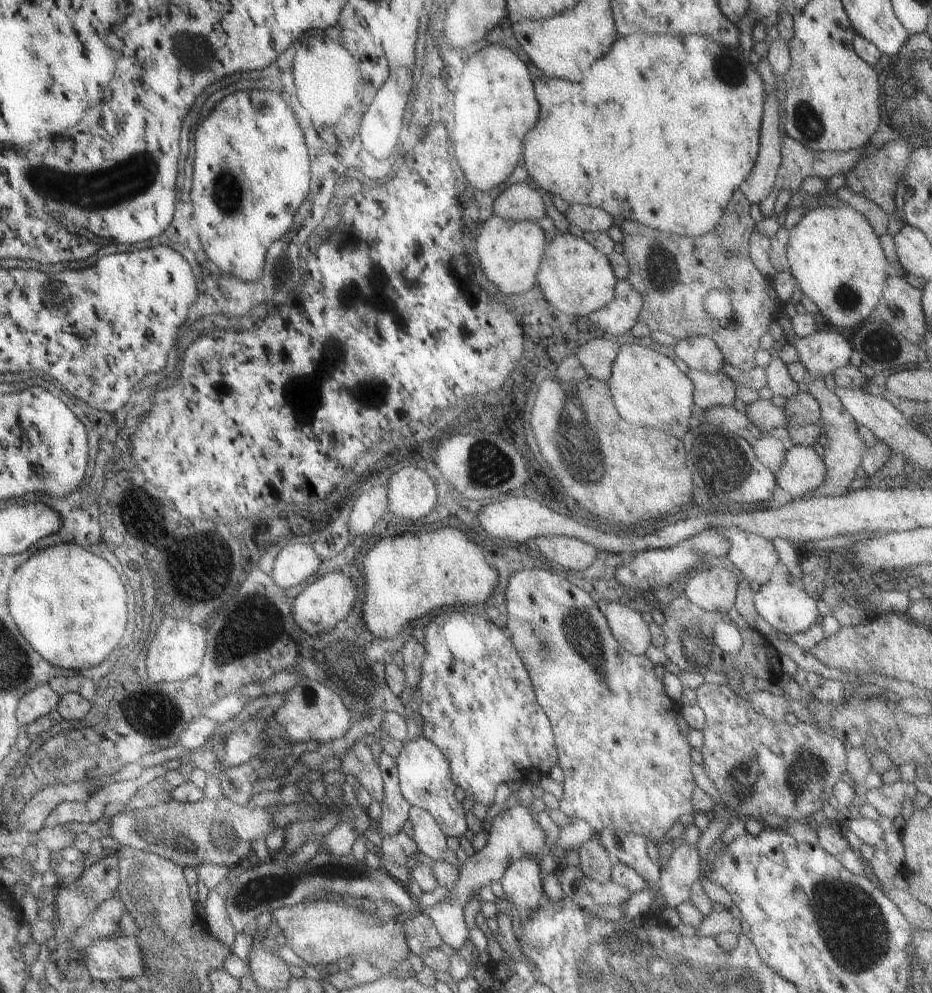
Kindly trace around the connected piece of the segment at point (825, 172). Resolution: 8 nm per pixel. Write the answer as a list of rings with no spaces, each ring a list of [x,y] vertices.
[[[783,133],[781,134],[781,137],[782,161],[777,169],[777,176],[775,176],[769,194],[767,194],[763,200],[758,202],[758,207],[763,217],[771,216],[771,213],[773,212],[773,204],[775,203],[780,189],[789,190],[789,192],[793,194],[795,190],[798,190],[799,184],[801,184],[801,182],[807,177],[828,179],[831,178],[833,174],[844,174],[846,170],[852,168],[852,166],[859,160],[859,156],[861,156],[861,149],[815,152],[815,150],[809,150],[809,148],[805,148],[805,146],[799,144],[799,142],[791,140],[787,134]]]

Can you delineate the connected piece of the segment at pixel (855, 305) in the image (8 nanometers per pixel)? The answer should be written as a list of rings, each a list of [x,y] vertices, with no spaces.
[[[825,204],[821,207],[815,208],[815,210],[809,210],[809,212],[805,212],[803,214],[803,218],[798,220],[795,223],[795,226],[792,226],[788,230],[788,241],[786,242],[786,259],[788,272],[790,272],[793,277],[794,284],[797,284],[799,290],[802,292],[803,296],[807,296],[815,306],[817,306],[818,313],[834,324],[839,328],[853,328],[853,326],[860,325],[863,321],[868,320],[869,316],[872,314],[875,305],[879,298],[881,298],[881,289],[883,286],[883,282],[888,277],[887,268],[888,261],[885,259],[883,255],[883,251],[881,250],[881,245],[879,244],[879,235],[877,235],[871,226],[867,223],[867,220],[863,217],[863,214],[857,212],[857,210],[853,209],[849,205],[846,204],[837,204],[837,206],[827,207]]]

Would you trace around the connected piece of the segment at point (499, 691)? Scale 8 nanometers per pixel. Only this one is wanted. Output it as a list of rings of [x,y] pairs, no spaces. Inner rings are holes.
[[[453,608],[439,612],[420,629],[423,633],[424,654],[419,679],[403,706],[406,740],[422,737],[435,746],[448,762],[451,783],[461,788],[471,802],[481,804],[486,809],[493,804],[495,790],[501,783],[538,785],[540,778],[545,778],[550,768],[556,766],[557,752],[550,723],[535,702],[527,670],[509,636],[505,636],[506,632],[489,619]],[[414,713],[421,717],[421,726],[414,723]]]

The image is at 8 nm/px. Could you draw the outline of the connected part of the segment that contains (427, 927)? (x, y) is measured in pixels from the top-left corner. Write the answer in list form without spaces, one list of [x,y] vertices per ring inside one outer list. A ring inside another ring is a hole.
[[[425,913],[415,914],[411,918],[404,917],[401,921],[401,930],[405,934],[407,948],[419,958],[425,950],[443,947],[439,934]]]

